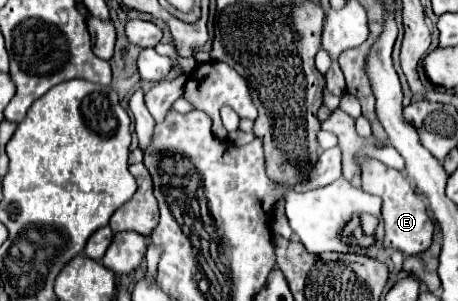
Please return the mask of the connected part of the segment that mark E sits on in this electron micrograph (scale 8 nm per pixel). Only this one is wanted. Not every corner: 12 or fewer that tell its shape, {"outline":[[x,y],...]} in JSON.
{"outline":[[362,166],[362,190],[382,198],[384,246],[430,248],[434,222],[404,172]]}

